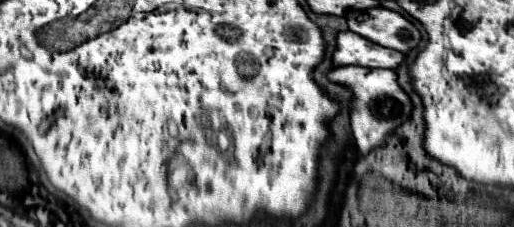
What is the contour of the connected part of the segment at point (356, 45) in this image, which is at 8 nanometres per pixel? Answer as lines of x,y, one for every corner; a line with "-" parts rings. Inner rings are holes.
339,32
337,36
337,50
333,52
335,66
357,64
367,68
399,68
407,60
405,54
383,48
355,32

